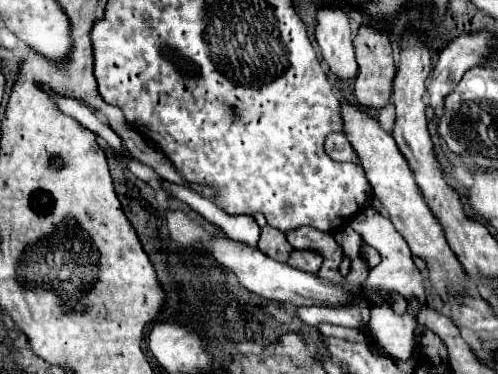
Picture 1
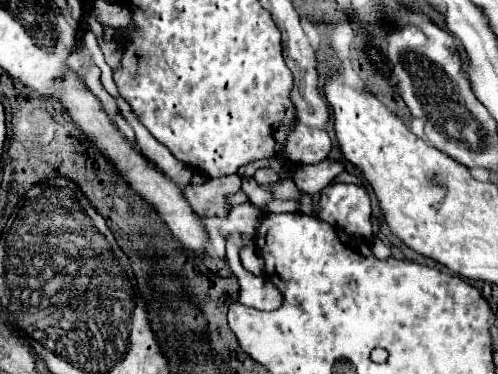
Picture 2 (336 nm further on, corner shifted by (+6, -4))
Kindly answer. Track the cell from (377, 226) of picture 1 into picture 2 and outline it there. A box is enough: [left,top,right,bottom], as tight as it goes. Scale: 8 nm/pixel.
[267,179,303,201]

